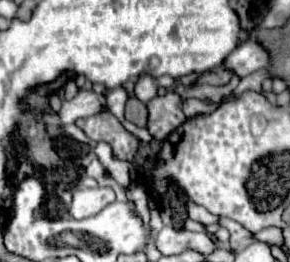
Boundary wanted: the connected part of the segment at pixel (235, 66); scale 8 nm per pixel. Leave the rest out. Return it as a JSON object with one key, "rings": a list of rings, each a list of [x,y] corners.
{"rings":[[[247,40],[241,42],[221,64],[225,70],[231,70],[233,74],[237,74],[239,78],[253,74],[261,68],[269,66],[269,54],[265,52],[265,48],[261,44],[257,44],[255,40]]]}

